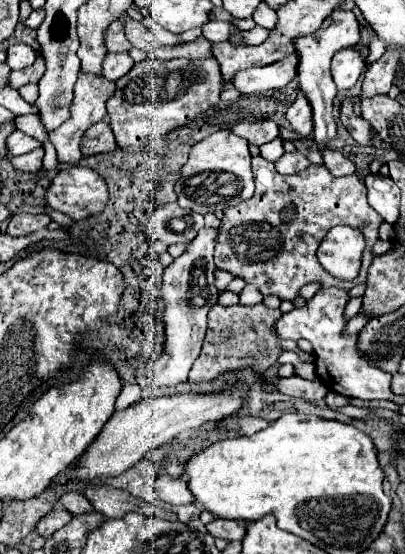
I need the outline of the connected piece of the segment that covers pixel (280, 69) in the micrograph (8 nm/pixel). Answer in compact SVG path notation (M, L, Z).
M292 53L282 61L276 61L268 67L252 67L248 71L240 71L232 85L246 93L264 93L268 89L282 89L296 77L298 55Z

